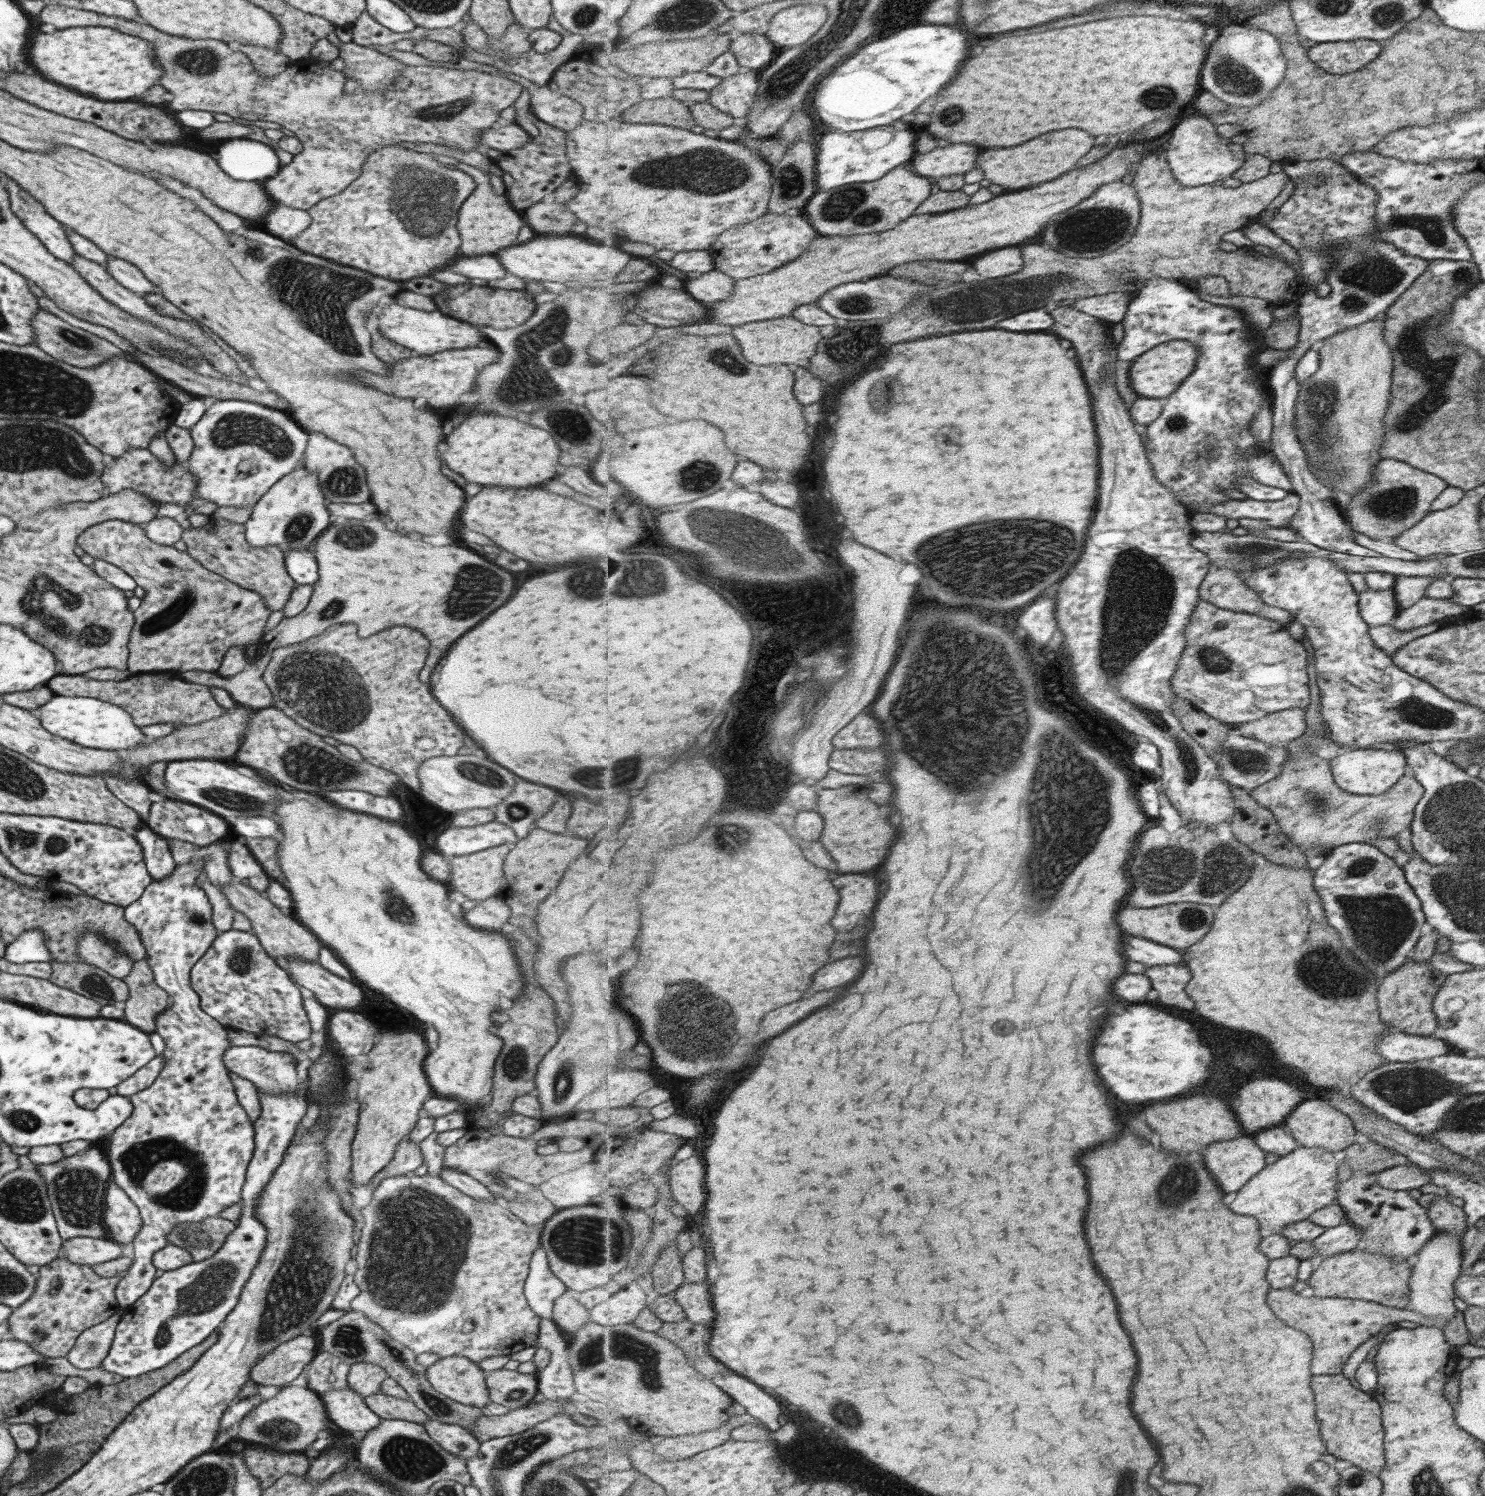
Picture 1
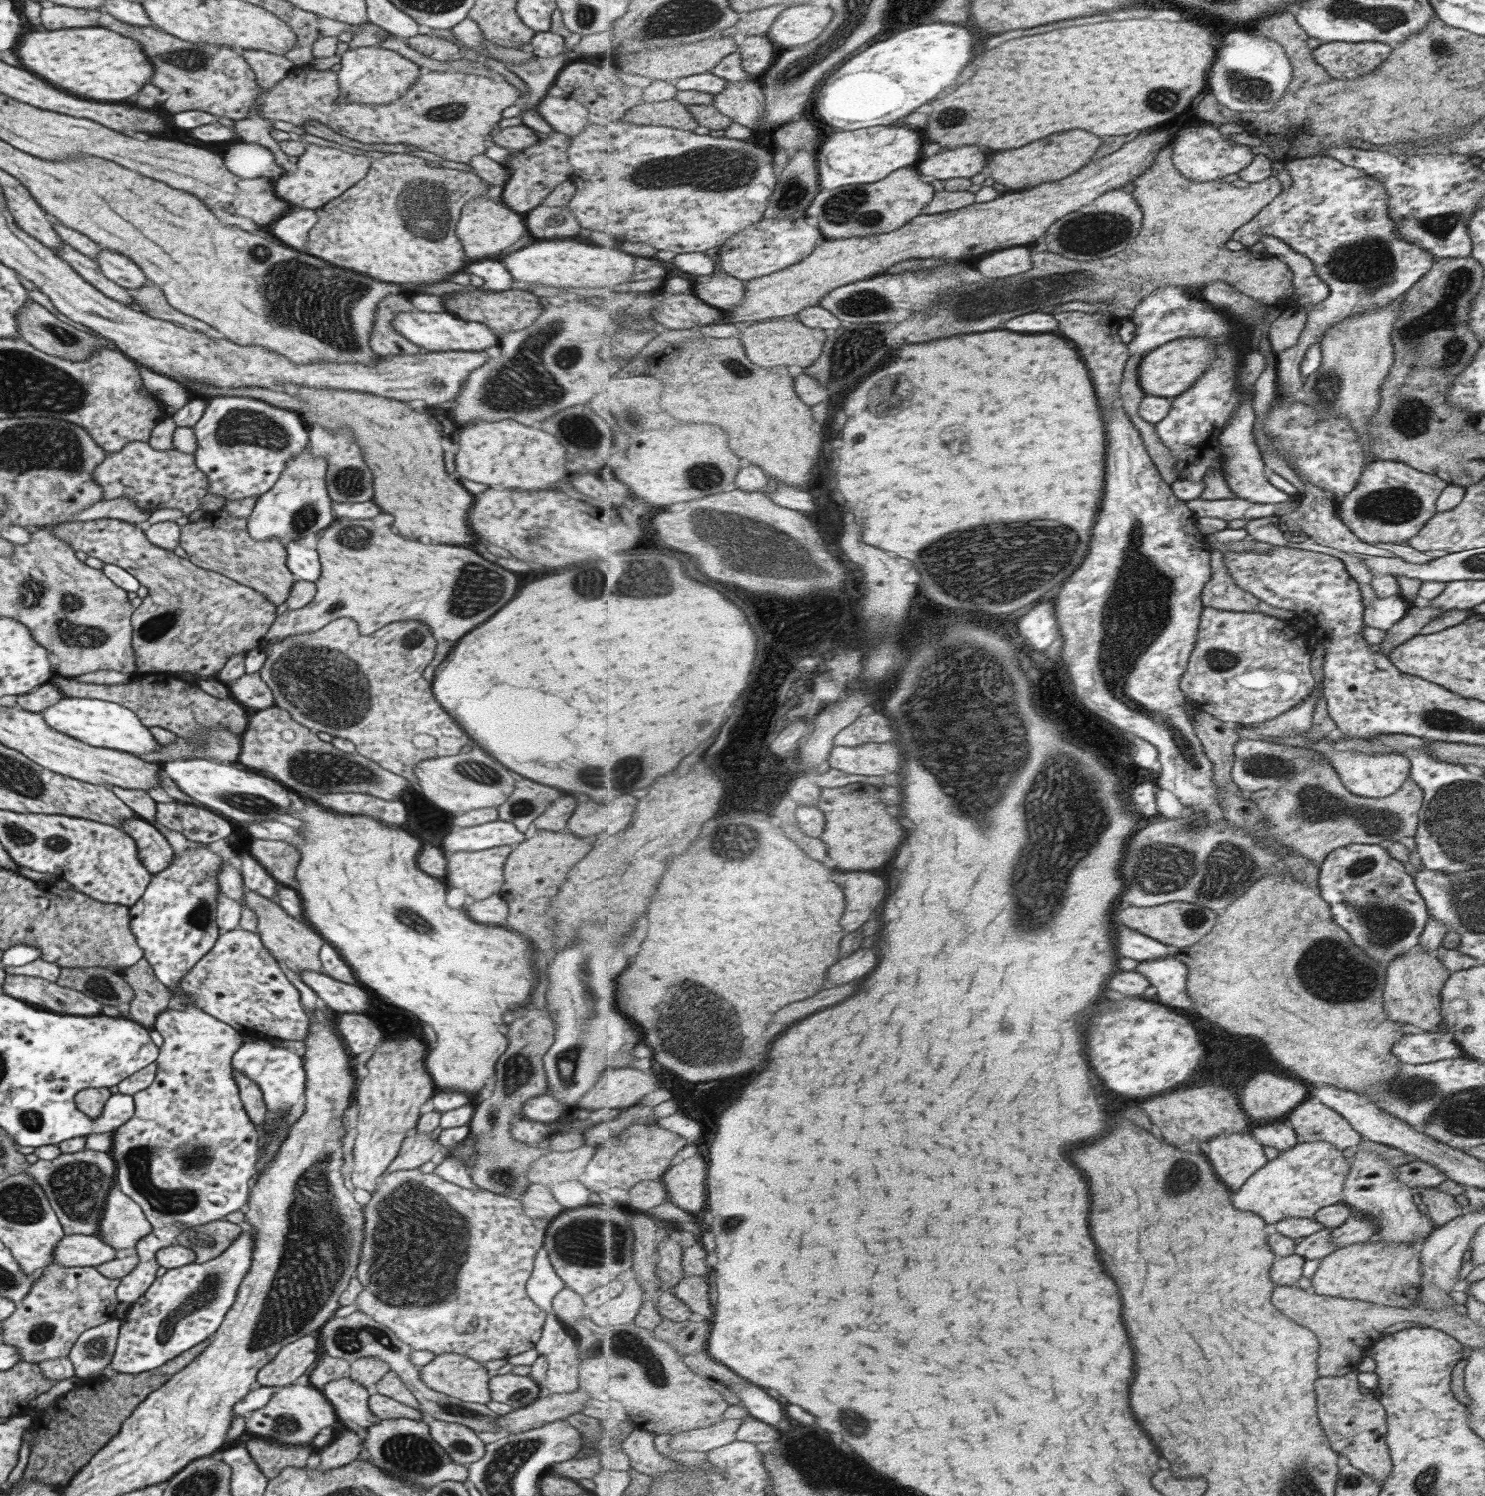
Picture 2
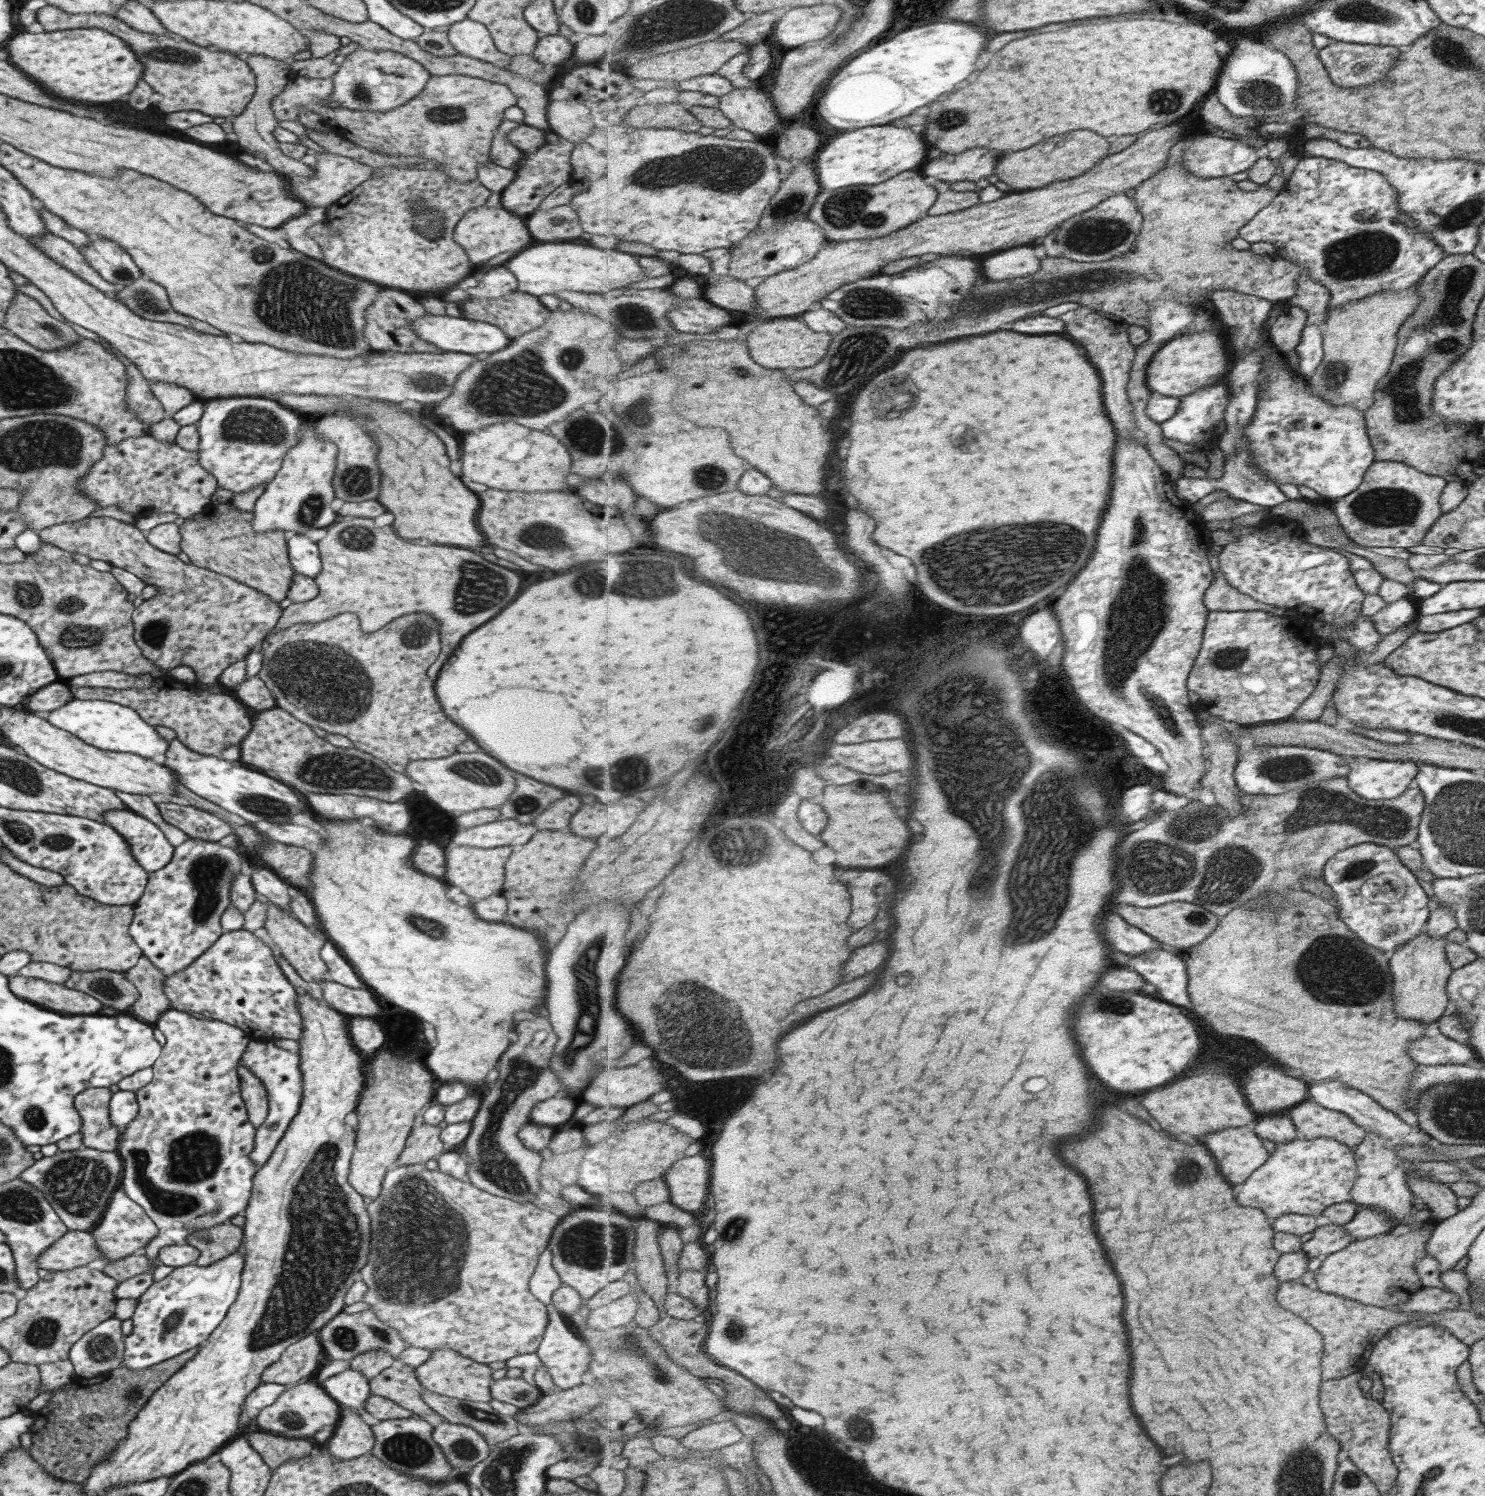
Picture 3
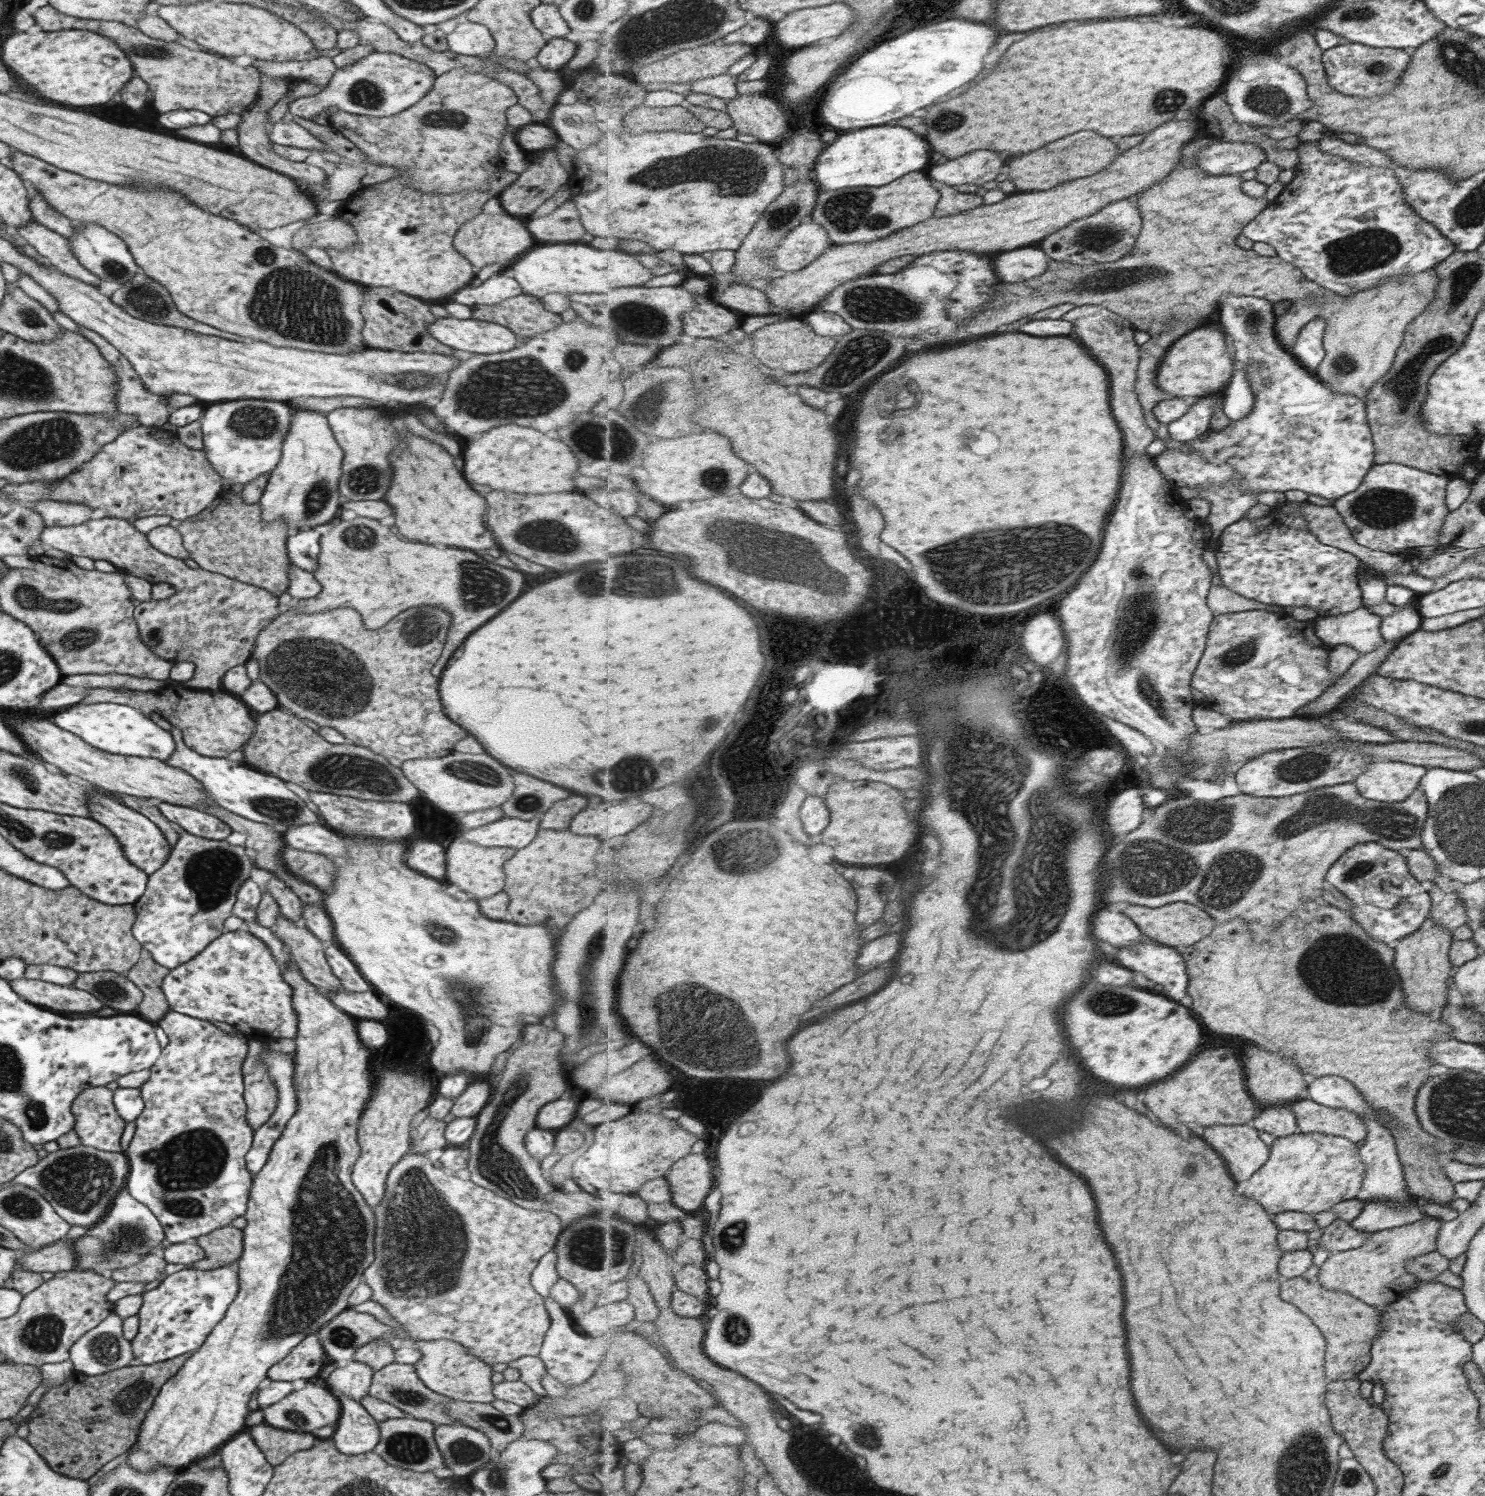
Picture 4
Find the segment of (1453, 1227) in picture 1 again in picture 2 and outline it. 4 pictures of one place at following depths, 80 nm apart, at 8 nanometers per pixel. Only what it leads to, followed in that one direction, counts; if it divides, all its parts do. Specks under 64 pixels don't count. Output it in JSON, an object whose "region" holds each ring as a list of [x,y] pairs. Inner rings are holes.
{"region":[[[1419,1187],[1416,1188],[1416,1192],[1421,1197],[1427,1216],[1430,1217],[1434,1226],[1443,1226],[1456,1216],[1465,1213],[1465,1208],[1461,1208],[1453,1196],[1434,1187]]]}

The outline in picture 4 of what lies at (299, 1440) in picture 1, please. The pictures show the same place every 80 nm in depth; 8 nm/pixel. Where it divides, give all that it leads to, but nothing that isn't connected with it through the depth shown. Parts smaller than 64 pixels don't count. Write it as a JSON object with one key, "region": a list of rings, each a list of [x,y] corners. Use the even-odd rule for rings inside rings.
{"region":[[[319,1380],[307,1382],[305,1387],[291,1391],[285,1398],[266,1406],[263,1422],[269,1426],[291,1432],[310,1433],[321,1426],[335,1425],[340,1415],[340,1403]]]}

